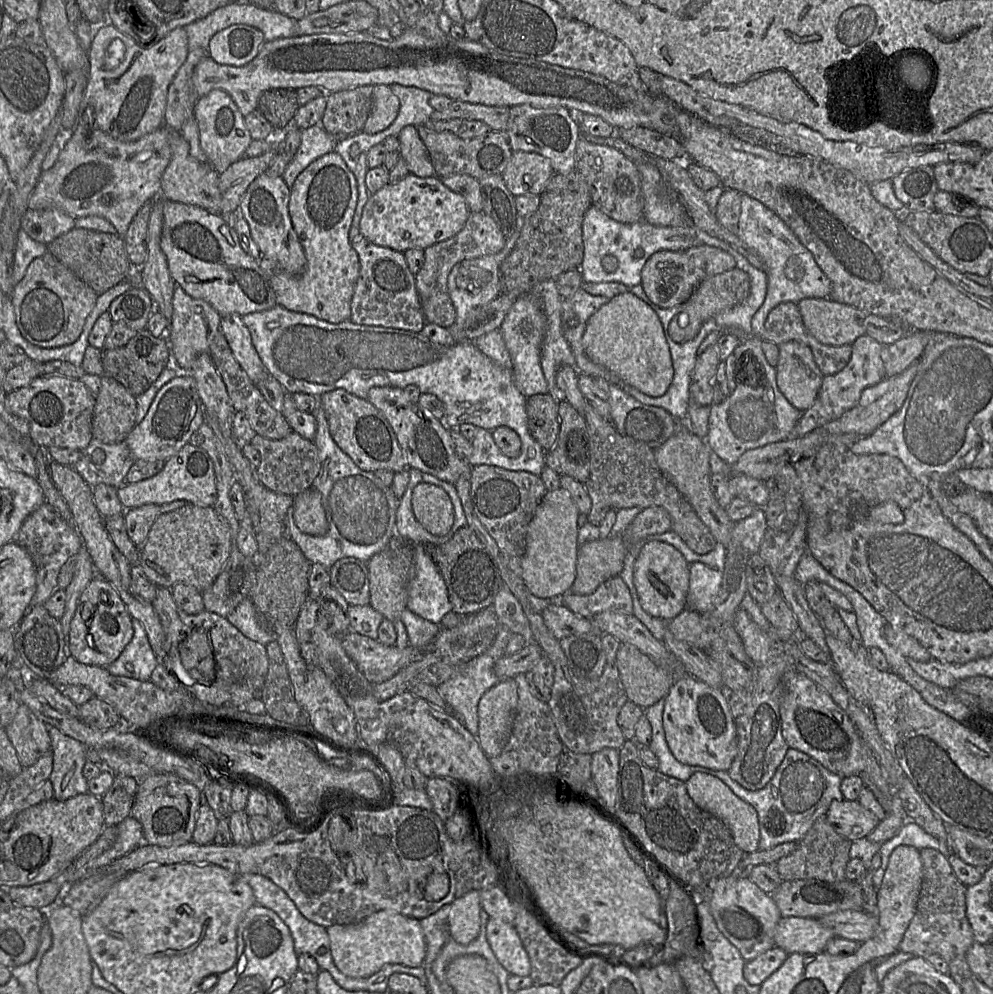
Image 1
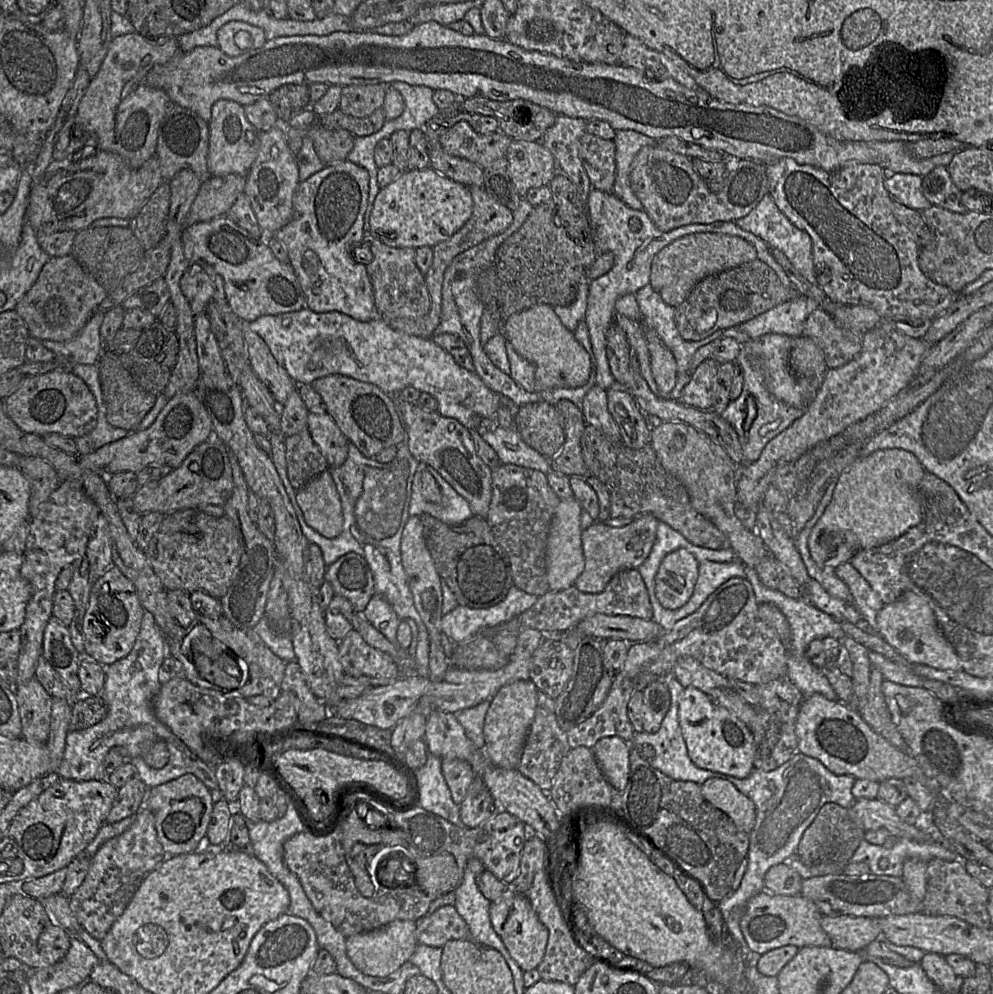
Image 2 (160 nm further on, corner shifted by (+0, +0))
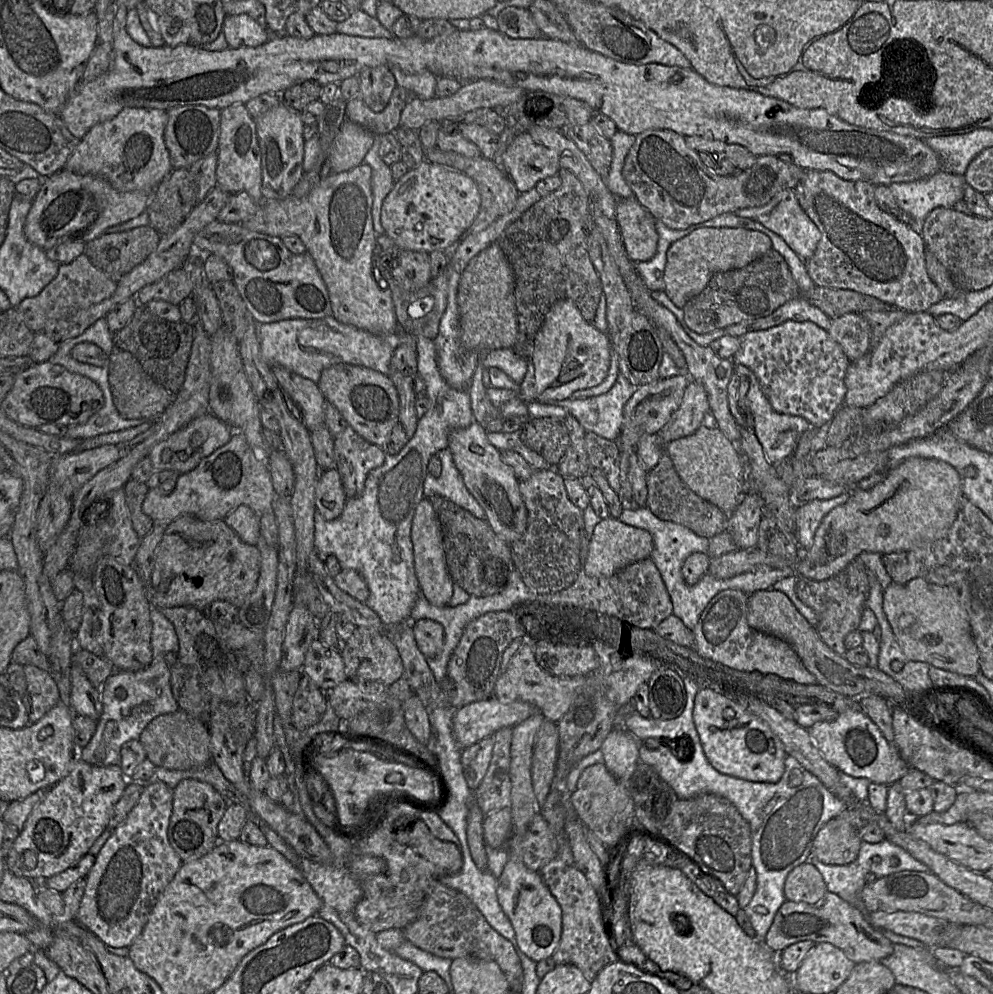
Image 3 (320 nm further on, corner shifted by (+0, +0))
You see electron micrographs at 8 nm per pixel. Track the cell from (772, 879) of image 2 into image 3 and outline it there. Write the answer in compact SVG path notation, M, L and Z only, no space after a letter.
M802 863L791 870L785 880L784 895L787 900L815 904L828 892L819 870L810 863Z

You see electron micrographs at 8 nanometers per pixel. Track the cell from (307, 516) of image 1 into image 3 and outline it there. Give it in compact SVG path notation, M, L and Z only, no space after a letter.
M338 470L321 471L315 489L316 510L327 521L333 521L342 514L347 499Z

